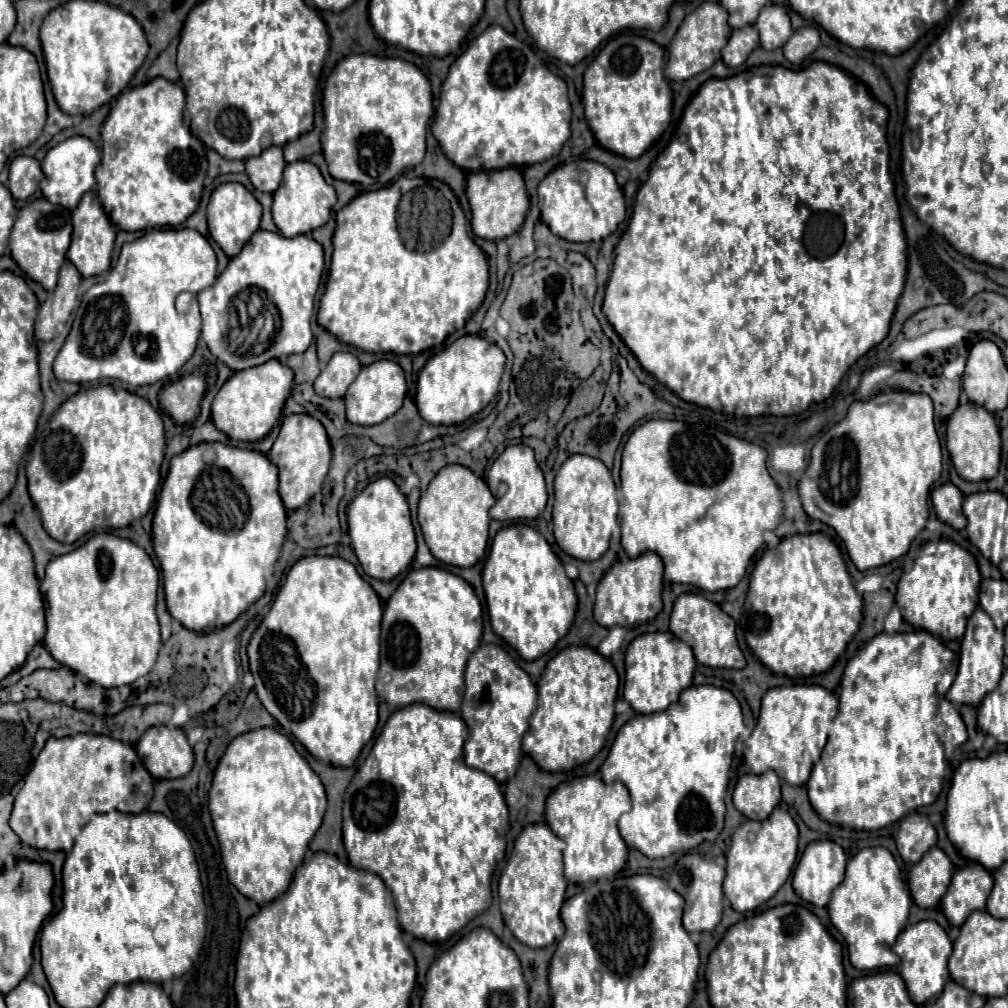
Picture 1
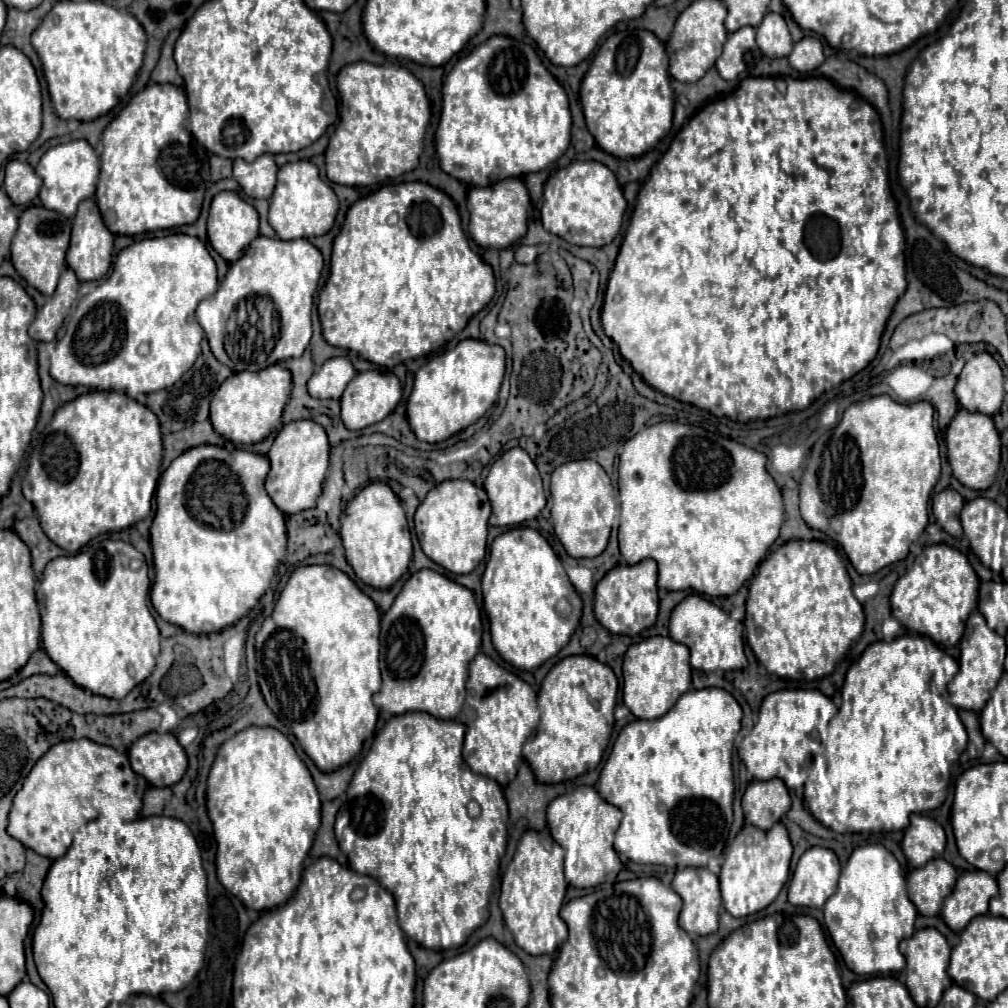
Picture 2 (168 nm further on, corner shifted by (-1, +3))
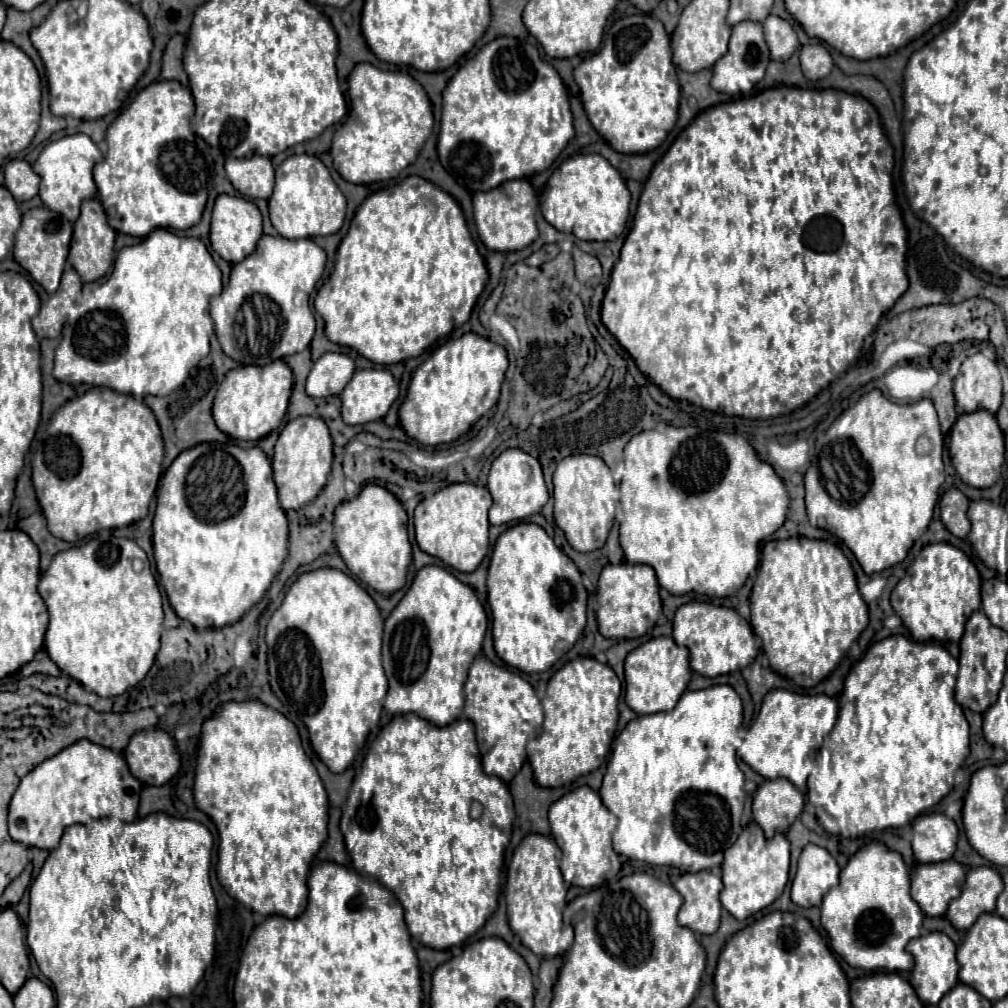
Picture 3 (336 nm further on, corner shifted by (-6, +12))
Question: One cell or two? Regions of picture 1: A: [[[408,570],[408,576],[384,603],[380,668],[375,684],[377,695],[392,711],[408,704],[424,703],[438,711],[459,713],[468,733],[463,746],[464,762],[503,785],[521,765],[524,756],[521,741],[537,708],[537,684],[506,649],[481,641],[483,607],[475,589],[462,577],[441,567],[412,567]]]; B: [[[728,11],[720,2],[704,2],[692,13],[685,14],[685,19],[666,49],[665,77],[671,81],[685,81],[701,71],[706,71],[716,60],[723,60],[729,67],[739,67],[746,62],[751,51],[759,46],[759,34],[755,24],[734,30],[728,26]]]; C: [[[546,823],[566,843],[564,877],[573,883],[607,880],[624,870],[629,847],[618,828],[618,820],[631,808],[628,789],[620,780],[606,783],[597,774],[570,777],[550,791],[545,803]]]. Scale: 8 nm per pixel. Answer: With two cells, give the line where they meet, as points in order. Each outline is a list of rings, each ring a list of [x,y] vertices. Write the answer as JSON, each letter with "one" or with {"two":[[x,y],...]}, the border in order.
{"A":{"two":[[481,641],[467,658],[467,663],[464,667],[465,686],[459,712]]},"B":{"two":[[733,30],[720,50],[721,59]]},"C":"one"}

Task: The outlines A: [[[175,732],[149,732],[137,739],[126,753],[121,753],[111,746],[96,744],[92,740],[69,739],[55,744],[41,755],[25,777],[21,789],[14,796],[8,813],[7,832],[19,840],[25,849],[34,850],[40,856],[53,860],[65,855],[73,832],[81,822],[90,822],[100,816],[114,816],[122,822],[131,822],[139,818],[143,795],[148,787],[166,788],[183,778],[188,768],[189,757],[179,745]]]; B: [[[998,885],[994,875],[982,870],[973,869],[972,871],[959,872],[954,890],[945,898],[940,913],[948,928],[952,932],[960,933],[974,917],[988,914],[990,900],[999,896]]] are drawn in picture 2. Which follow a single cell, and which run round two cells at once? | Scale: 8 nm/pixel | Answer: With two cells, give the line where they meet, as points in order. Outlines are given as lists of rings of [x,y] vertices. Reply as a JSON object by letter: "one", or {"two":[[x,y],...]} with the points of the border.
{"A":{"two":[[126,753],[129,766],[149,785]]},"B":"one"}

